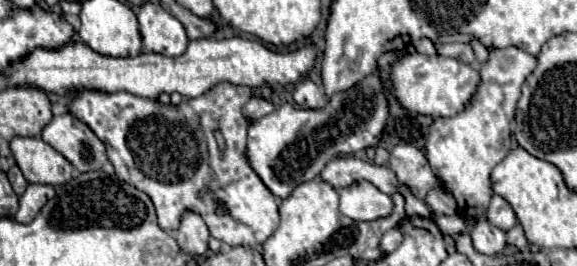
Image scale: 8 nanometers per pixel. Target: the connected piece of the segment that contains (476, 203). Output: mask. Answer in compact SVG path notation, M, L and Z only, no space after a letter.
M495 49L489 53L489 61L481 67L481 87L469 107L453 117L439 117L431 125L425 151L429 165L441 185L455 197L457 213L463 219L479 219L493 197L491 171L505 159L511 147L511 121L515 117L515 105L521 97L521 85L527 75L537 67L537 57L517 49Z

